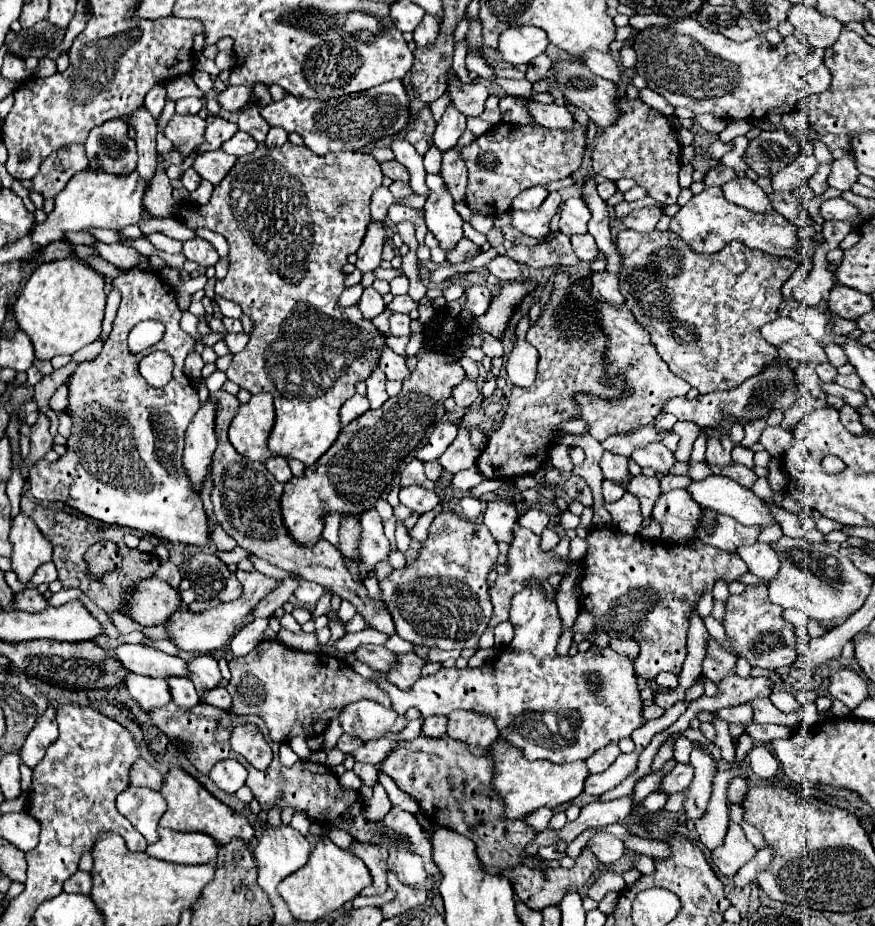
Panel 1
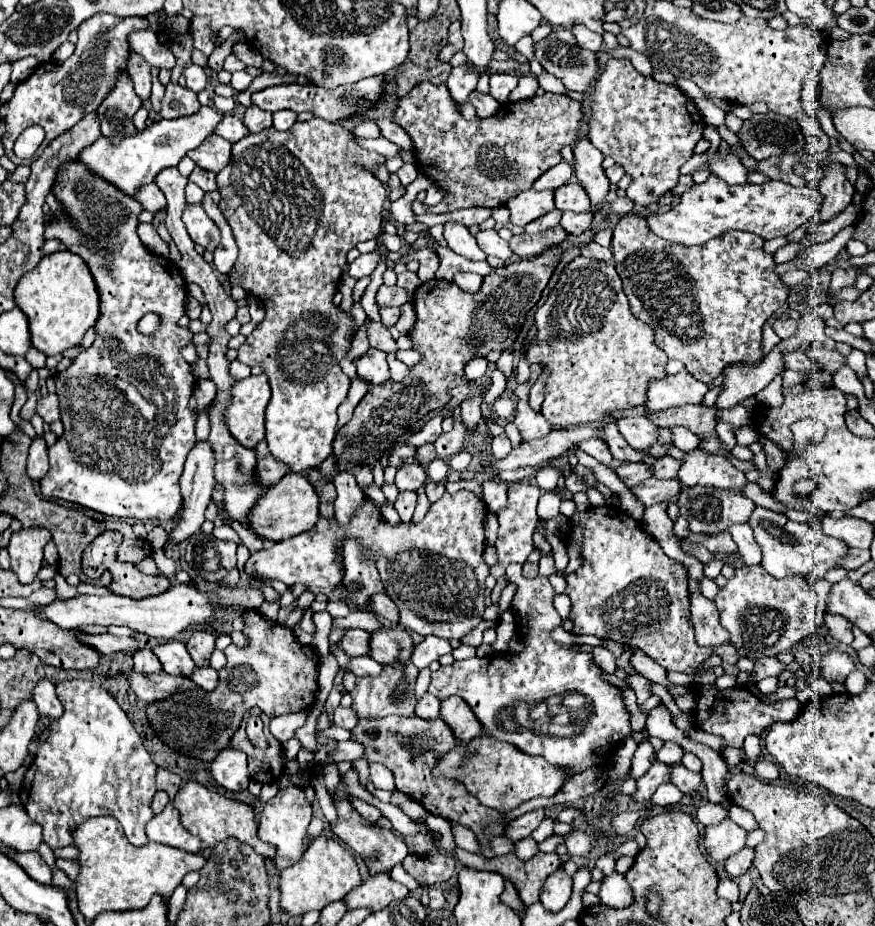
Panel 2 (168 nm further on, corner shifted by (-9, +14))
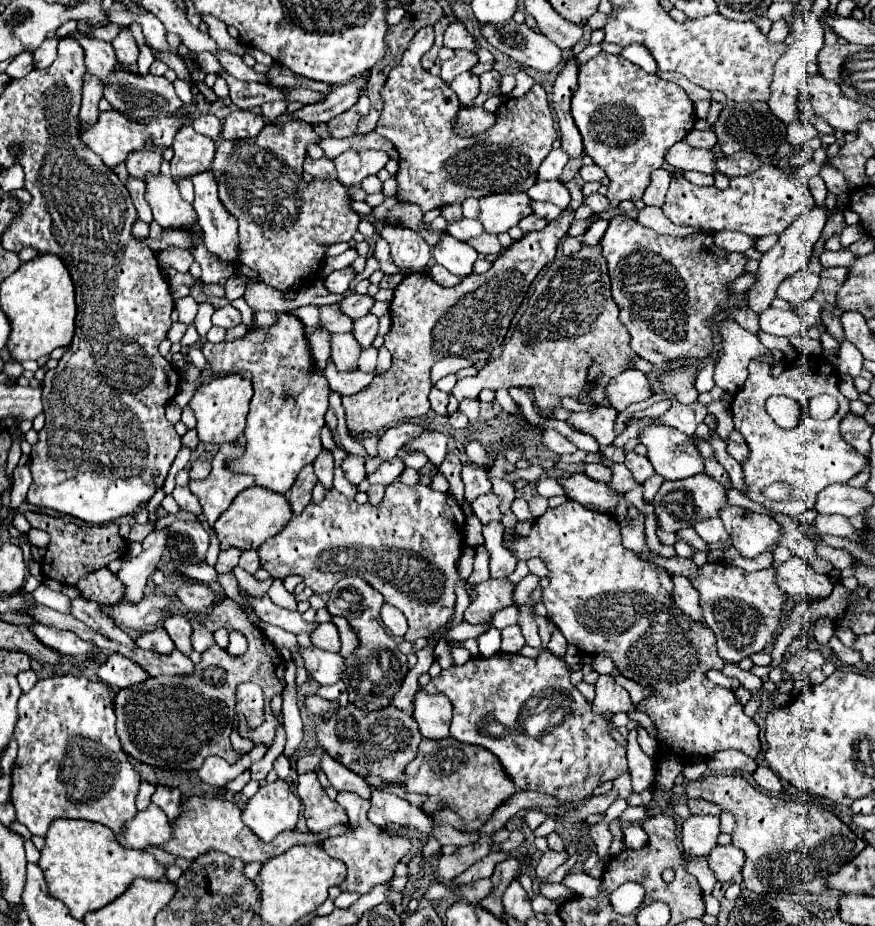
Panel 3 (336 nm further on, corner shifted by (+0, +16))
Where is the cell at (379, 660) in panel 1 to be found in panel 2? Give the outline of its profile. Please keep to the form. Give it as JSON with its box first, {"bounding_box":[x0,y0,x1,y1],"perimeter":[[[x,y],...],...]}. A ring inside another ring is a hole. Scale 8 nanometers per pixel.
{"bounding_box":[340,630,370,656],"perimeter":[[[348,630],[340,640],[340,646],[350,656],[368,656],[370,654],[370,632],[366,630]]]}

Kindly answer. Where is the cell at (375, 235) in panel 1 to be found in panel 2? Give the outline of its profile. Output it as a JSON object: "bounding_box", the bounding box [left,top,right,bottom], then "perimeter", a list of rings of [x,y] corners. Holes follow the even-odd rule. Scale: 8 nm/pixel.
{"bounding_box":[348,250,380,280],"perimeter":[[[374,250],[374,252],[368,252],[368,254],[360,254],[352,264],[350,264],[350,270],[348,274],[356,280],[360,280],[362,276],[368,276],[374,272],[374,268],[378,266],[380,262],[380,252]]]}

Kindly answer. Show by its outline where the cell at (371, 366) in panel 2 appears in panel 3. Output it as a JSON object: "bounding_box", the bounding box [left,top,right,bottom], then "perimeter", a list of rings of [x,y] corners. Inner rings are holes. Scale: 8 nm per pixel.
{"bounding_box":[331,334,361,370],"perimeter":[[[331,334],[331,358],[337,370],[357,370],[357,358],[361,348],[351,334]]]}

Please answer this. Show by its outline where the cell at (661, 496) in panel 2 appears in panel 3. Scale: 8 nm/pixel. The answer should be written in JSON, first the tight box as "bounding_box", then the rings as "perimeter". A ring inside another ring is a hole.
{"bounding_box":[557,472,619,514],"perimeter":[[[581,472],[561,476],[557,482],[565,490],[565,496],[569,500],[579,502],[581,506],[589,510],[597,510],[603,514],[615,514],[615,506],[619,498],[607,488],[607,484],[597,484],[595,480],[589,480]]]}

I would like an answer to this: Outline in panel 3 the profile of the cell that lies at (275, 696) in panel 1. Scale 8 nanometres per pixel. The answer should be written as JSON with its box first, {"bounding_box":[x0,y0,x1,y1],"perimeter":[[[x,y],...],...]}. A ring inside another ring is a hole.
{"bounding_box":[115,600,285,770],"perimeter":[[[223,600],[207,612],[207,630],[237,630],[241,632],[249,648],[241,656],[231,656],[219,646],[209,646],[201,654],[201,662],[195,664],[187,676],[157,676],[147,678],[131,688],[121,688],[115,696],[117,714],[117,736],[123,752],[149,766],[163,770],[199,770],[207,756],[221,756],[229,764],[239,760],[239,754],[231,748],[231,718],[235,716],[235,688],[241,682],[255,682],[265,694],[265,722],[255,730],[253,744],[265,744],[267,748],[275,740],[275,716],[271,701],[275,694],[285,690],[285,660],[277,654],[267,636],[247,622],[245,614],[235,606],[233,600]]]}

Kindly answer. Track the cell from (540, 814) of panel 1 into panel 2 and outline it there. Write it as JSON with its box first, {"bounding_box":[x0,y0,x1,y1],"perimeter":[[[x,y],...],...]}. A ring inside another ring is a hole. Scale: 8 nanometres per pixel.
{"bounding_box":[506,808,546,840],"perimeter":[[[546,808],[530,810],[530,812],[526,812],[526,814],[512,820],[512,826],[508,828],[506,836],[512,838],[512,840],[522,840],[522,838],[530,836],[544,818],[546,818]]]}

